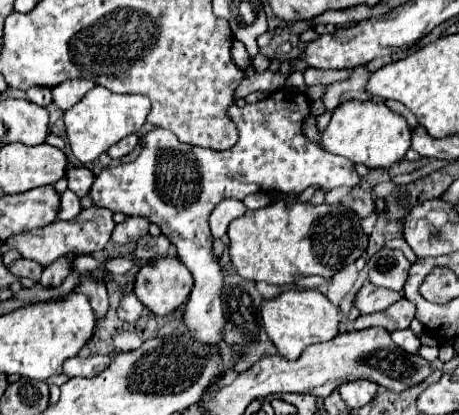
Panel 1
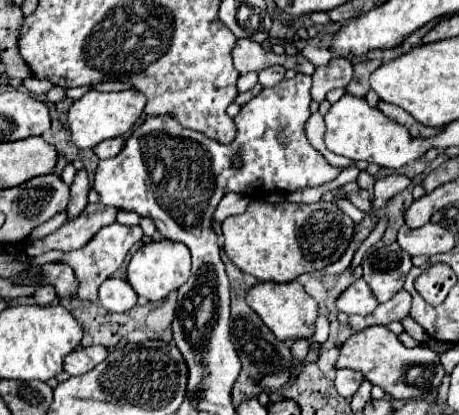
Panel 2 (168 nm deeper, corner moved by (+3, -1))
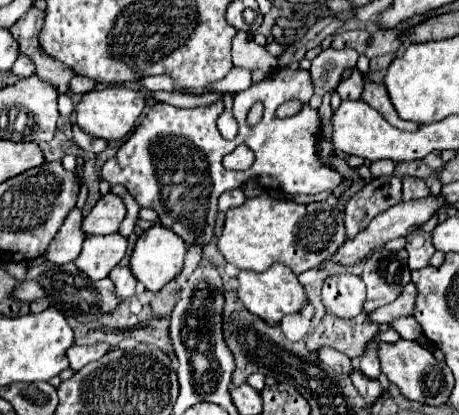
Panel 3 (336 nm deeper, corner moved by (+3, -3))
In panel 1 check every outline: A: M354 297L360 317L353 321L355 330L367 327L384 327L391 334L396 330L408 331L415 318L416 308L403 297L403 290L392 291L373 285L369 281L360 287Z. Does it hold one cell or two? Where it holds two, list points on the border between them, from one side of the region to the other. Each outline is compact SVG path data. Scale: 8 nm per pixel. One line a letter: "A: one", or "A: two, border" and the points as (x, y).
A: two, border (402, 297), (382, 310), (361, 314)

